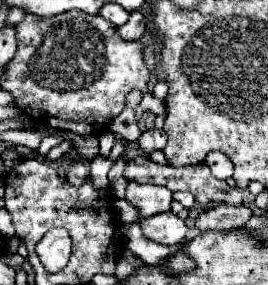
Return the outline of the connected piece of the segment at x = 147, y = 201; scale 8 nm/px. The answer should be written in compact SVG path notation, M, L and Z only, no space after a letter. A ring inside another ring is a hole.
M132 181L126 189L126 201L130 201L134 207L138 207L142 217L150 217L150 215L156 215L162 211L170 211L172 191L168 187Z

